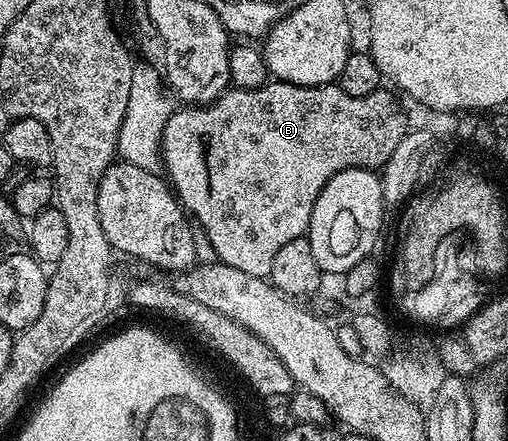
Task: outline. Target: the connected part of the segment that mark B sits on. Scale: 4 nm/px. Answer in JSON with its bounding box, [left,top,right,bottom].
[162,81,408,278]

